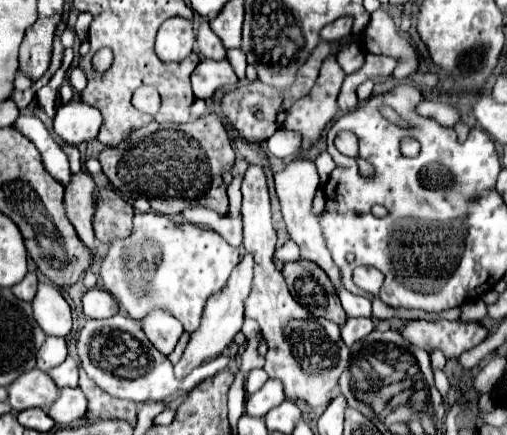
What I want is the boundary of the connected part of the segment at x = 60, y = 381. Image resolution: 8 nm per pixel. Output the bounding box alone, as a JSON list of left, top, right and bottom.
[49,357,79,389]

